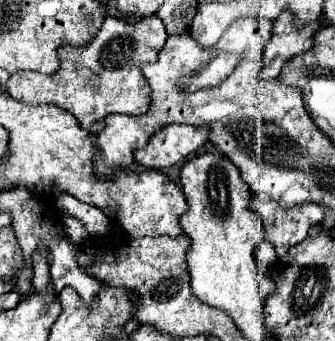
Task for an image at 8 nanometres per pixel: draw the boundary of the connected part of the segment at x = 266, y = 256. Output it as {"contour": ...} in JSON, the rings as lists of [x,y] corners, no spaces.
{"contour":[[[263,240],[263,242],[257,246],[255,254],[257,254],[257,262],[259,262],[259,268],[269,268],[269,266],[271,266],[271,262],[275,260],[275,252],[273,252],[273,246],[271,246],[267,240]]]}

